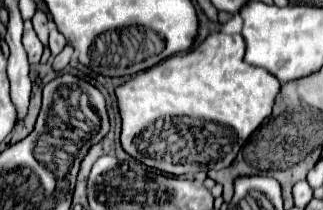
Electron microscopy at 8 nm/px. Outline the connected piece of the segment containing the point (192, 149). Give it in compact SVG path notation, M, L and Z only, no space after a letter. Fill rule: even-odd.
M210 33L198 47L172 55L160 65L128 77L114 89L118 111L122 117L120 143L122 149L146 167L170 175L228 167L252 131L272 113L274 99L280 91L280 81L266 69L244 63L242 35Z

